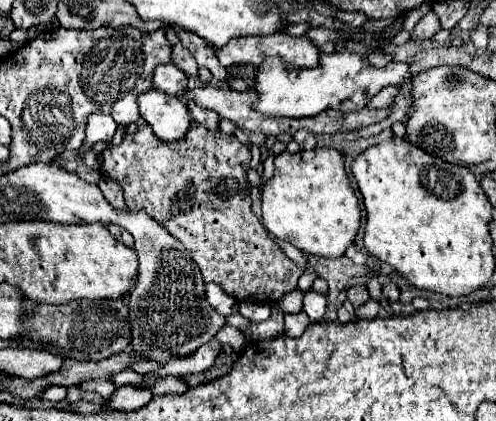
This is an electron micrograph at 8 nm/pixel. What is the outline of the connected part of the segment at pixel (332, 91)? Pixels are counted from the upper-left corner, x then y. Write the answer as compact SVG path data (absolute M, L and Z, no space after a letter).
M337 51L331 55L321 55L319 67L315 69L287 69L281 57L267 57L255 73L255 93L257 101L253 109L269 117L313 117L327 107L341 109L343 113L363 109L373 95L377 95L387 85L401 85L407 77L407 63L393 61L391 65L377 69L365 59L351 51Z

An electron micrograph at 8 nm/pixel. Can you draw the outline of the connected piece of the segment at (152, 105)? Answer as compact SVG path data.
M151 89L149 93L139 95L139 113L151 125L153 133L161 141L183 141L189 127L193 125L193 117L187 109L187 103L177 95L167 95L167 93L157 91L157 89Z

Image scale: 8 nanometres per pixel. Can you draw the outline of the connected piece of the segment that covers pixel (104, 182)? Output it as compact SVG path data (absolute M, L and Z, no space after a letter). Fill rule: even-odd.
M101 177L101 181L97 183L103 197L107 199L107 203L113 207L113 209L127 209L125 201L123 201L123 189L119 187L117 181L111 181L107 177Z

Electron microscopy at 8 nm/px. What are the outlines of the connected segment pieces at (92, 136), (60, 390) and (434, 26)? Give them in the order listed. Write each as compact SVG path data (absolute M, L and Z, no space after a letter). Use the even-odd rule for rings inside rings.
M93 113L87 119L87 139L85 145L93 145L97 141L111 141L113 135L117 131L117 123L111 121L111 117L103 115L103 113Z
M49 385L47 389L43 389L37 395L37 399L45 399L45 401L51 401L51 403L57 403L57 401L65 399L65 393L67 393L65 387L61 387L61 385Z
M427 13L413 29L411 33L411 39L413 41L425 41L425 39L433 39L433 35L441 31L441 25L439 25L439 17L435 13Z

